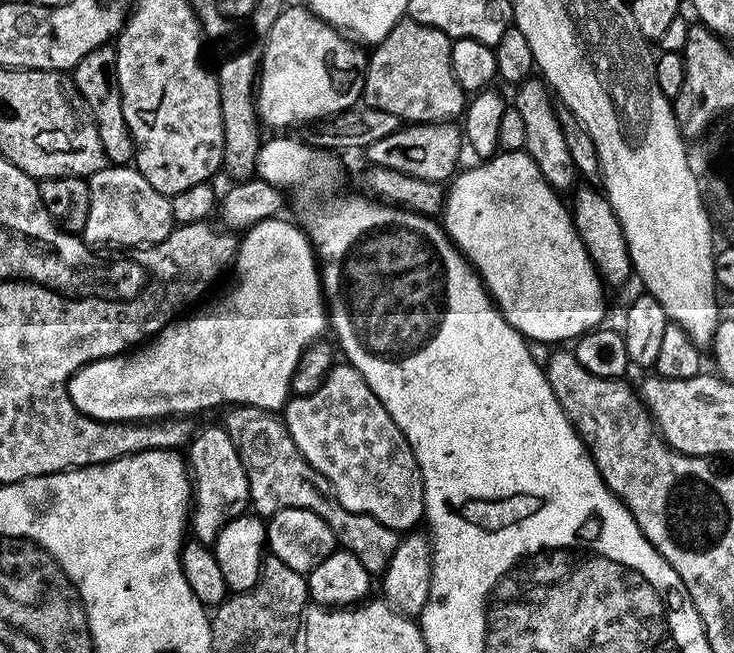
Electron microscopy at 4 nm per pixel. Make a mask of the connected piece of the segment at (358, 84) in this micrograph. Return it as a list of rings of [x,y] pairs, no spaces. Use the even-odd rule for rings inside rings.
[[[285,7],[280,13],[278,22],[274,22],[274,26],[268,31],[263,44],[256,110],[265,129],[292,128],[295,124],[308,124],[311,120],[320,122],[325,118],[333,118],[341,112],[355,109],[361,103],[364,95],[364,73],[370,59],[369,53],[353,43],[351,39],[345,38],[326,21],[319,20],[307,7]]]

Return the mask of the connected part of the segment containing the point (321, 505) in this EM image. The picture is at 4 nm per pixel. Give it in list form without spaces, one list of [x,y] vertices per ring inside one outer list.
[[[276,426],[271,429],[270,435],[272,446],[276,449],[276,504],[298,504],[301,513],[314,510],[314,514],[318,514],[318,518],[322,518],[322,522],[326,522],[326,526],[334,530],[337,545],[343,551],[354,553],[358,562],[362,562],[362,566],[366,566],[368,572],[373,574],[387,572],[400,546],[401,533],[382,526],[382,522],[374,518],[359,516],[345,510],[323,487],[316,488],[317,481],[314,479],[311,466],[305,462],[304,456],[294,446],[287,431],[283,427]]]

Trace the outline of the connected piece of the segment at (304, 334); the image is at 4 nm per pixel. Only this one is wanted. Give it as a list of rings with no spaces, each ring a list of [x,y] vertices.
[[[280,219],[263,220],[243,233],[234,261],[236,285],[216,307],[189,320],[177,319],[160,331],[154,342],[145,343],[131,354],[111,356],[82,369],[68,383],[68,393],[77,401],[80,412],[107,424],[190,418],[194,412],[208,412],[223,404],[257,408],[267,414],[279,413],[290,399],[292,379],[304,352],[330,328],[330,316],[322,297],[322,276],[312,241],[295,223],[287,224]]]

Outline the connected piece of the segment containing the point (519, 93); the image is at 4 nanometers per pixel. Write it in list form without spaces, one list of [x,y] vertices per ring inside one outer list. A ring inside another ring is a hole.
[[[533,78],[525,80],[523,84],[515,89],[516,104],[514,100],[514,112],[520,115],[520,124],[524,127],[524,144],[528,156],[536,163],[538,170],[542,174],[542,178],[546,178],[546,182],[552,188],[556,189],[557,193],[571,193],[578,182],[578,173],[574,166],[574,158],[570,158],[570,146],[566,146],[566,134],[562,134],[562,122],[556,113],[558,104],[554,99],[554,93],[543,79]]]

